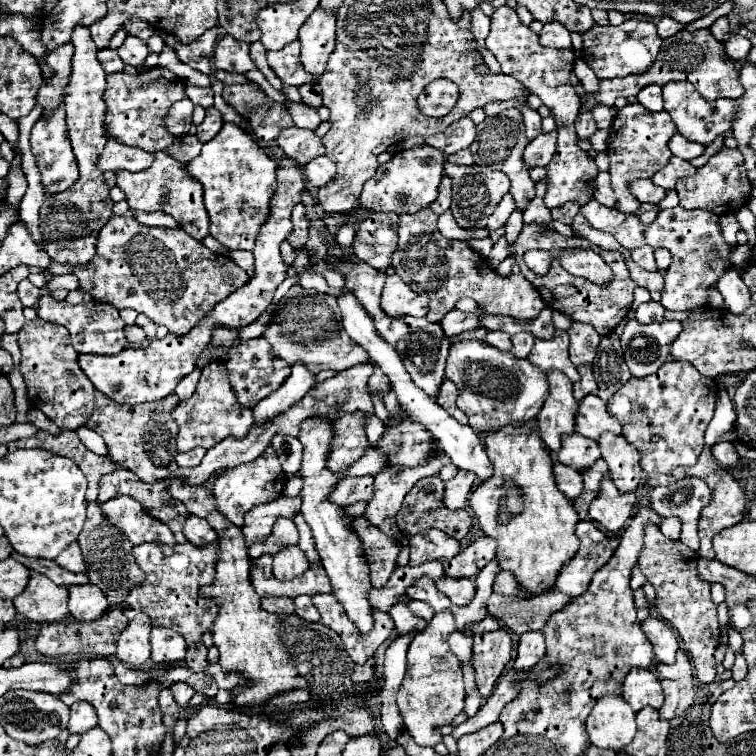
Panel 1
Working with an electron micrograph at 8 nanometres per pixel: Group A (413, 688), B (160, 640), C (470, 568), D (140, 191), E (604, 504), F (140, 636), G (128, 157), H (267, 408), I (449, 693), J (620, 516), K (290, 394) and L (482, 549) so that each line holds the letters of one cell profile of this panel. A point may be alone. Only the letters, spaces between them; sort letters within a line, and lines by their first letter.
A I
B
C L
D
E J
F
G
H K

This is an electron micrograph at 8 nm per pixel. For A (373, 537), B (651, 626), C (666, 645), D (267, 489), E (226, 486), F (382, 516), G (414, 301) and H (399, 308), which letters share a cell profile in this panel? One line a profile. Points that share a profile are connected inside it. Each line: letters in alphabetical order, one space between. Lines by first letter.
A
B C
D E
F
G H

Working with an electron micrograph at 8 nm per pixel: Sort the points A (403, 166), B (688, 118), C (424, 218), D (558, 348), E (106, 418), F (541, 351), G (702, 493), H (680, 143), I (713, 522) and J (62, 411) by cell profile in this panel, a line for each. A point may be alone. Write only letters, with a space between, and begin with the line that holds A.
A
B
C
D F
E
G
H
I
J

